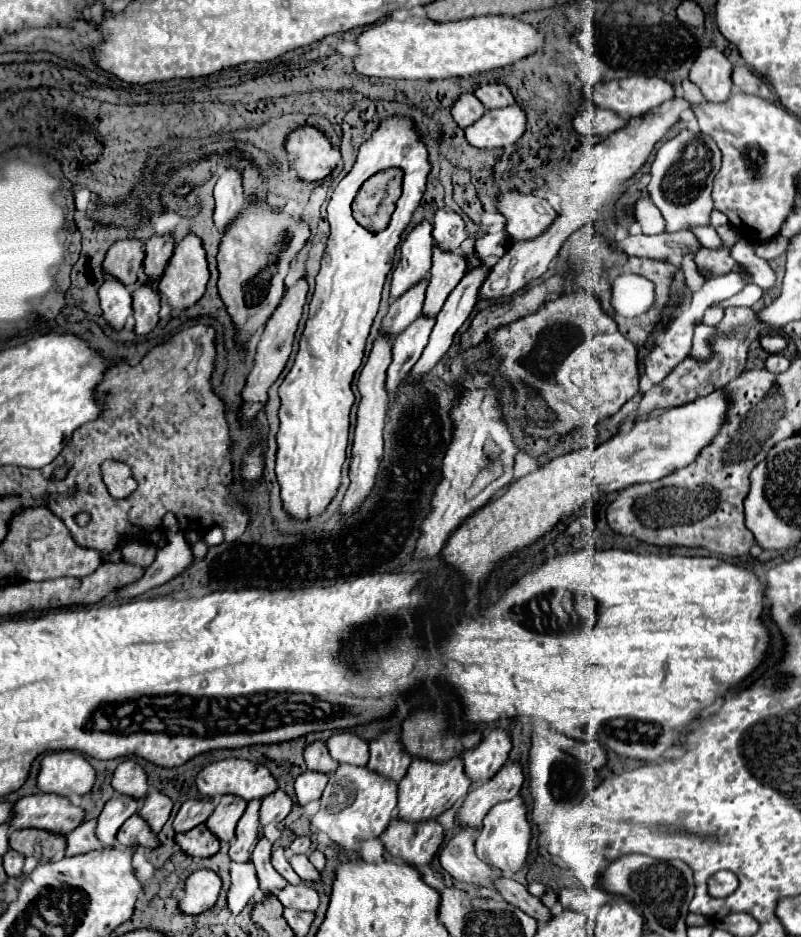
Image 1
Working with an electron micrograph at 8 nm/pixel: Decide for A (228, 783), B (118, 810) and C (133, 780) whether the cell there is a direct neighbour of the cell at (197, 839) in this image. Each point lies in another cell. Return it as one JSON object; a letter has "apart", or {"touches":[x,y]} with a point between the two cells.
{"A":"apart","B":"apart","C":"apart"}

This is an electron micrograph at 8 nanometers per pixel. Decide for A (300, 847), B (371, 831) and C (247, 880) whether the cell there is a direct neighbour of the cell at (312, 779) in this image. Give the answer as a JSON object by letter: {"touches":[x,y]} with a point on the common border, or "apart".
{"A":"apart","B":{"touches":[326,785]},"C":"apart"}

